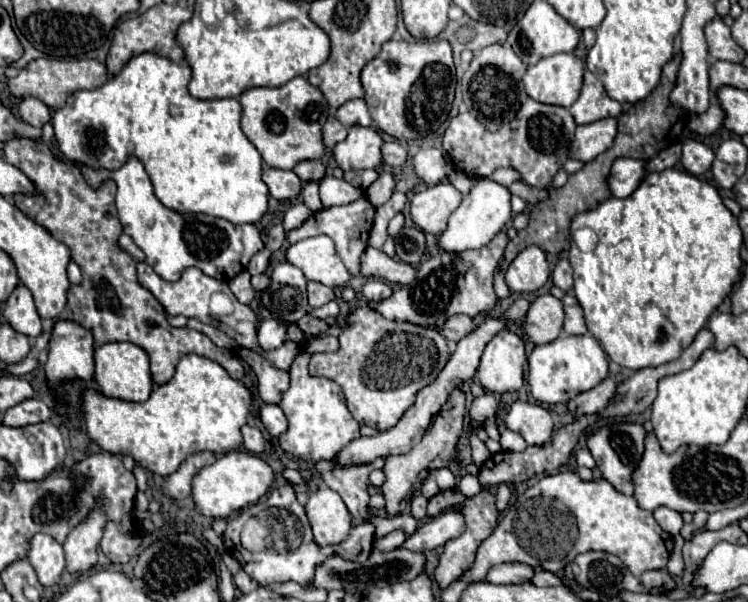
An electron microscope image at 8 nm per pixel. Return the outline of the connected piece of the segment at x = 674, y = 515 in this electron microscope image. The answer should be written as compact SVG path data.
M658 507L658 509L654 511L654 519L656 519L656 521L660 523L660 527L662 527L666 533L670 533L670 535L678 535L680 529L682 529L682 525L684 525L682 515L680 515L678 511L668 509L668 507Z

